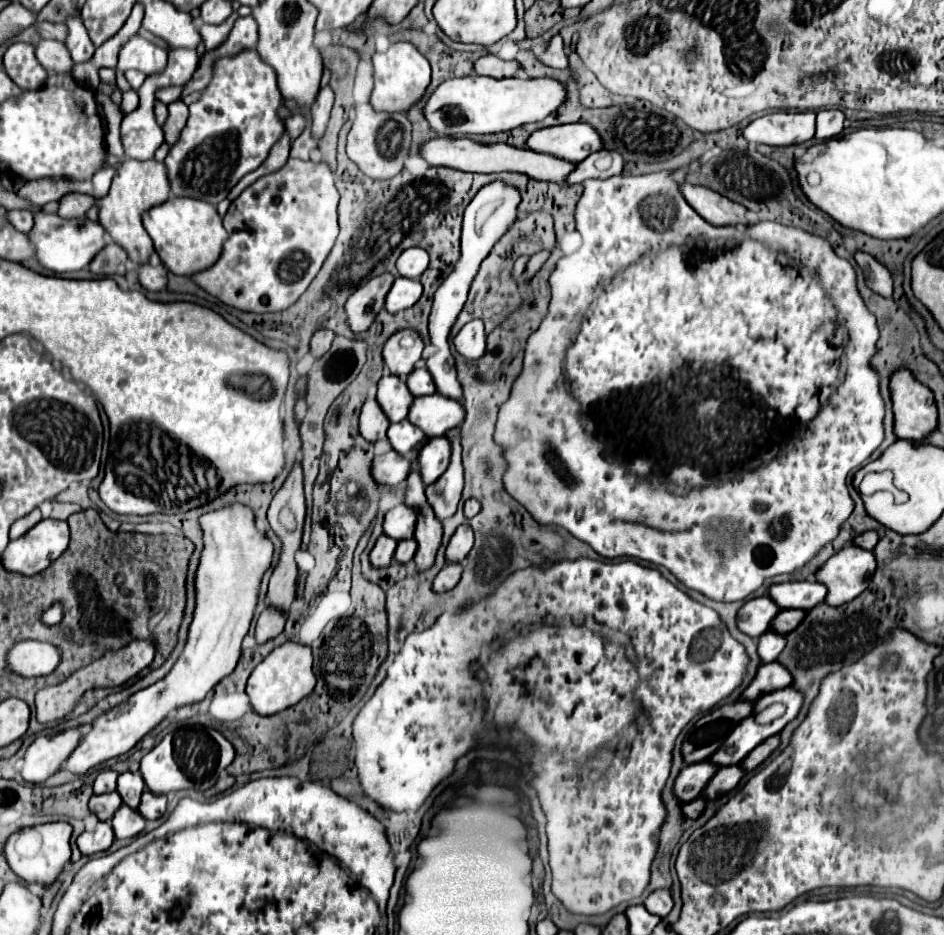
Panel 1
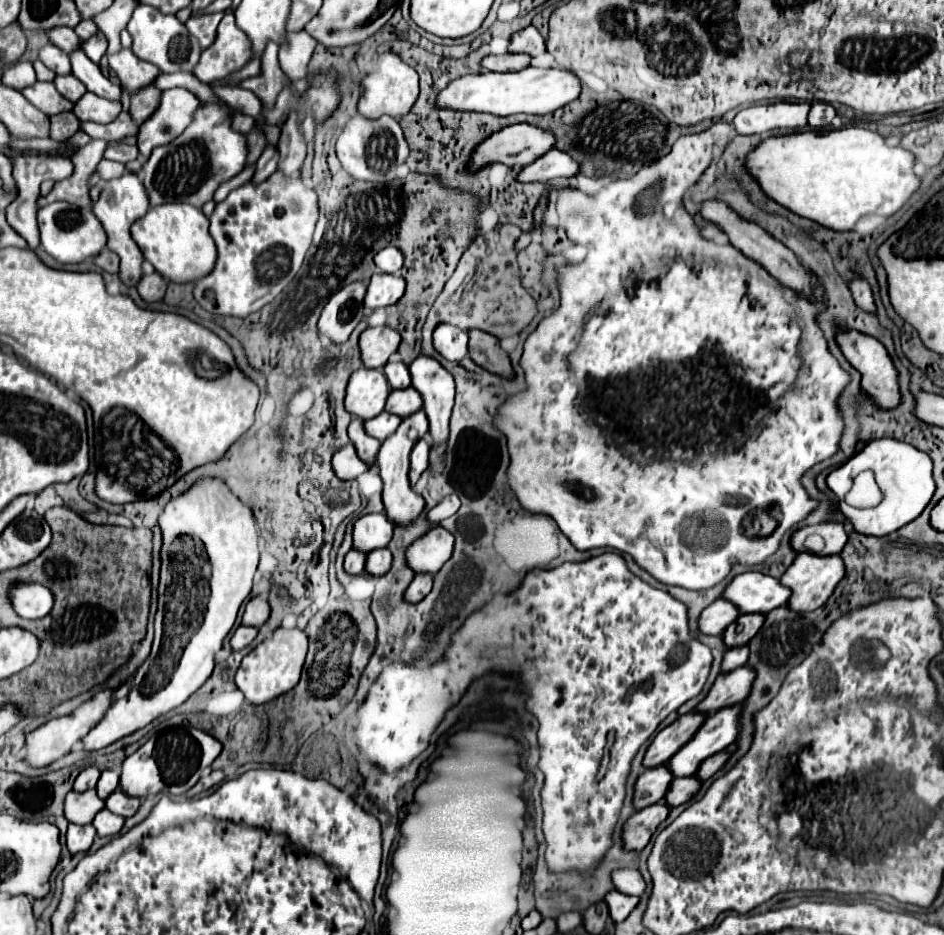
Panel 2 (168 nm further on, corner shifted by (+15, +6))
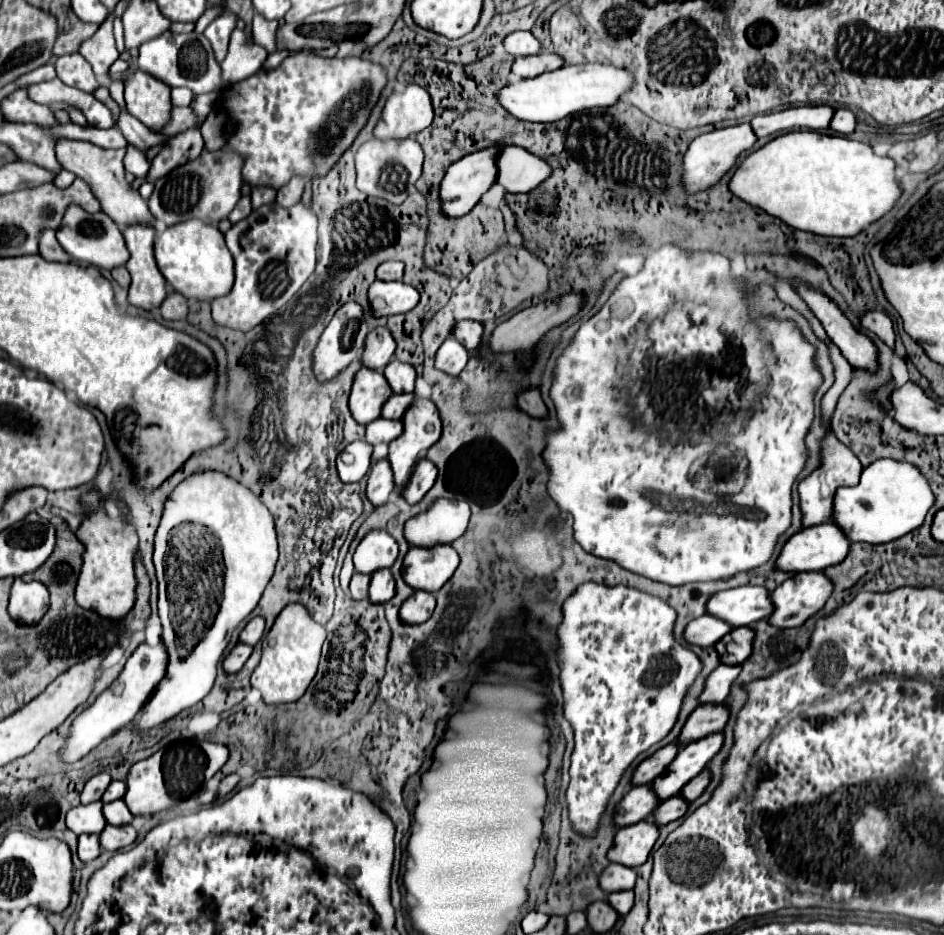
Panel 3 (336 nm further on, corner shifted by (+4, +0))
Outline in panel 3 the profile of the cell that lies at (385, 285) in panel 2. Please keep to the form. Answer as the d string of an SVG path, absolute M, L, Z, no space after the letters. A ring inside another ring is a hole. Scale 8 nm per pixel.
M374 281L368 299L376 317L408 313L418 303L418 291L404 281Z

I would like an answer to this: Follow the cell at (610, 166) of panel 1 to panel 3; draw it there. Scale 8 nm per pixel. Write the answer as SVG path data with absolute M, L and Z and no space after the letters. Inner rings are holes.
M508 145L498 155L498 183L508 193L530 193L552 175L552 167L524 147Z

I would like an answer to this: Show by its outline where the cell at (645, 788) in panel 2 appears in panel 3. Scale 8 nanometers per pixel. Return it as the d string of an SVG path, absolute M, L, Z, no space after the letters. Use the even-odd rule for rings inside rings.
M636 785L624 795L620 805L616 807L614 821L620 827L634 825L638 821L648 819L658 805L660 805L660 799L656 797L652 785Z

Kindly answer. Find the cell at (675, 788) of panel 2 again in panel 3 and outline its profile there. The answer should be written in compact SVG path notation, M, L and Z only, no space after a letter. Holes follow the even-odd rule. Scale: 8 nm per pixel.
M676 795L676 797L670 797L668 801L662 801L656 811L654 811L654 817L656 817L656 823L658 825L666 825L670 821L676 821L680 819L682 815L686 815L688 811L688 801L684 801L682 795Z

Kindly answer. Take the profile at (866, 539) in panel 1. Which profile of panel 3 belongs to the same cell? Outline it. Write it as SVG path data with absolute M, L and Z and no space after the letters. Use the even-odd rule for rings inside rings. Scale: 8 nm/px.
M834 523L806 527L782 547L776 567L782 571L824 571L848 555L850 541Z

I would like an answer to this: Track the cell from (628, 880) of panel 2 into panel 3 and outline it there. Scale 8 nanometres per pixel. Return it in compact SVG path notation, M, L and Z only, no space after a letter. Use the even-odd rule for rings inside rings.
M612 863L600 875L600 887L606 893L628 891L628 889L634 889L634 885L636 885L636 871L632 867L624 867L624 865Z

